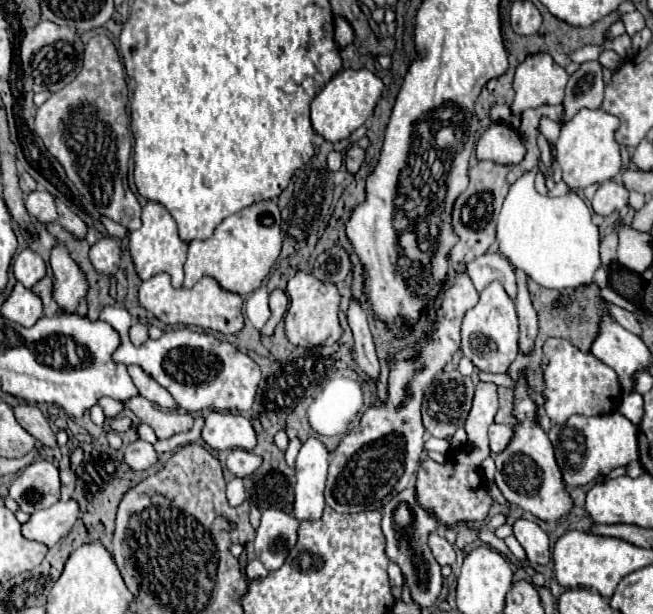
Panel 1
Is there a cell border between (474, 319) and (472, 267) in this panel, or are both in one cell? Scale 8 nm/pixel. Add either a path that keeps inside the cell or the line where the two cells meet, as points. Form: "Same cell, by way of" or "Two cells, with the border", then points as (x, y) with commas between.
Two cells, with the border (480, 293), (489, 284), (497, 281), (503, 285), (509, 298), (514, 301)

